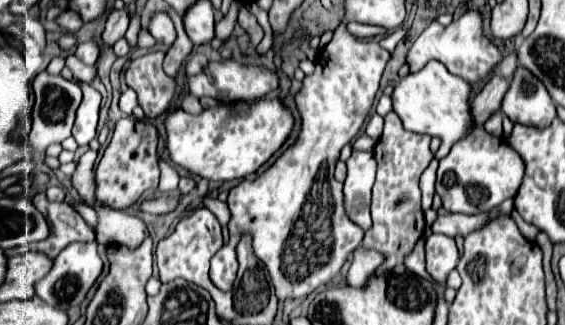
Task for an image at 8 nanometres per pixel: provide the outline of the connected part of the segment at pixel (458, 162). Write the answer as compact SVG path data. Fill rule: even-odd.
M480 126L480 128L474 128L466 138L460 138L452 146L448 156L444 156L440 160L438 178L436 178L436 192L440 194L442 206L448 212L454 212L454 214L480 214L480 212L488 212L488 210L496 208L506 198L514 198L518 188L520 188L520 184L522 184L522 178L524 178L524 162L522 162L522 158L502 138L488 134Z

